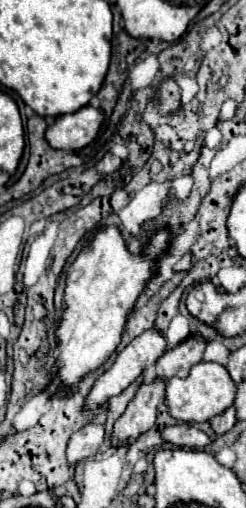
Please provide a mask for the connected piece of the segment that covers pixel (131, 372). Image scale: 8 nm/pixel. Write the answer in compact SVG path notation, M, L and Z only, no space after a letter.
M156 327L146 329L134 341L130 341L128 347L118 353L114 365L96 381L96 387L92 387L88 407L98 407L110 397L122 393L138 375L142 375L144 369L152 367L158 357L164 355L166 345L166 337Z

